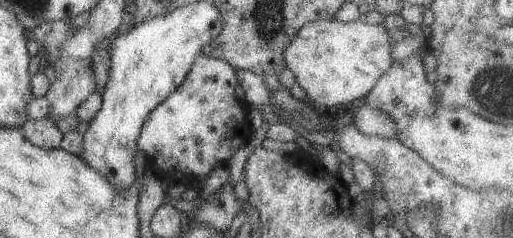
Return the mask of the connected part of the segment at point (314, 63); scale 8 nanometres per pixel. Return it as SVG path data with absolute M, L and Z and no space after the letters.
M333 18L312 20L301 27L285 47L283 59L309 98L331 111L347 108L352 101L369 93L394 62L391 50L384 25L369 25L360 19L345 23Z

